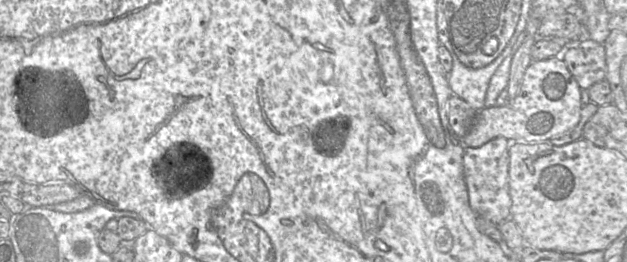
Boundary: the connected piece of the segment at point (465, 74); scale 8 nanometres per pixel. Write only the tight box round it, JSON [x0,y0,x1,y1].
[448,41,517,111]

